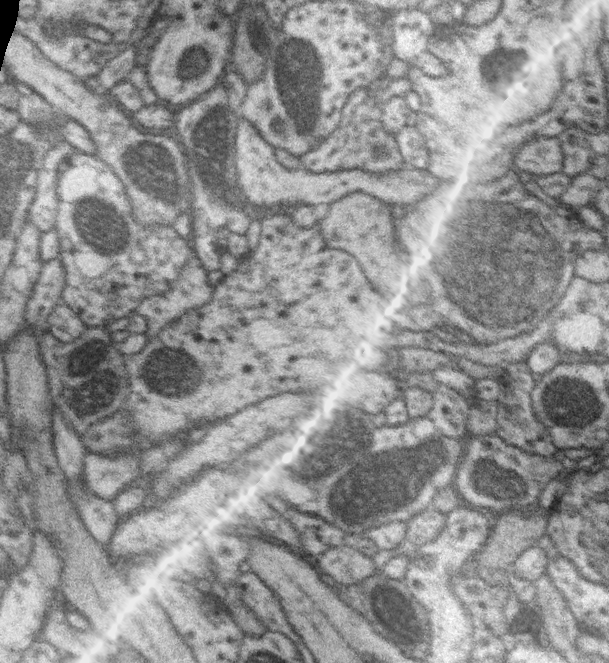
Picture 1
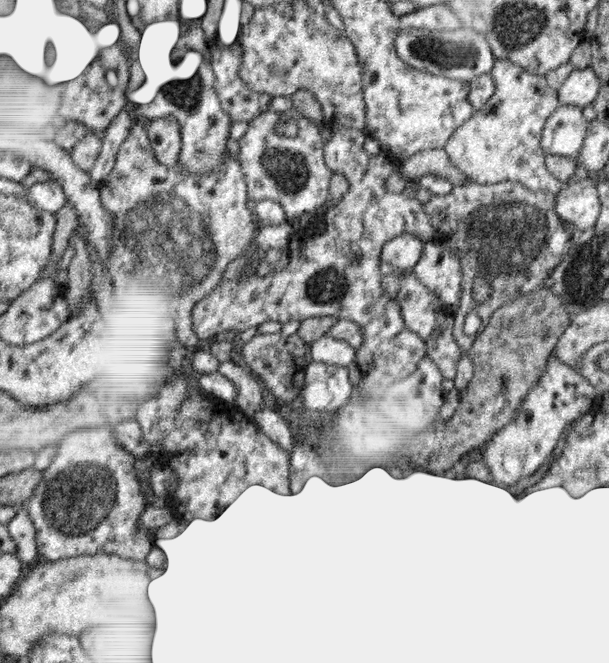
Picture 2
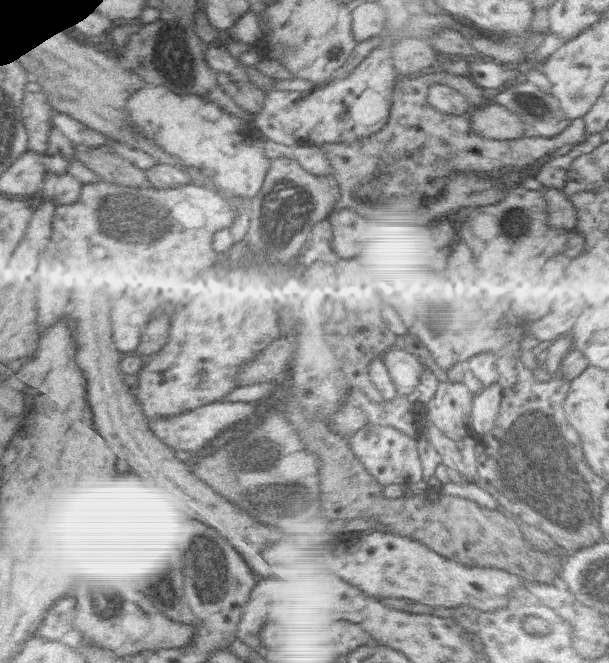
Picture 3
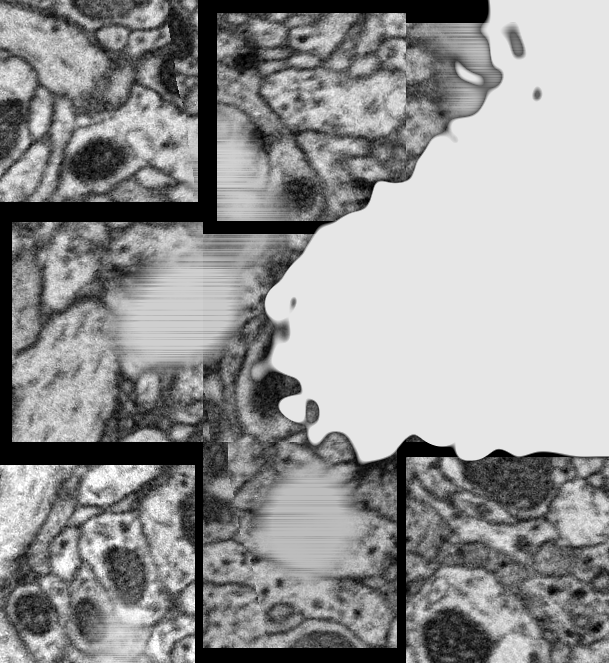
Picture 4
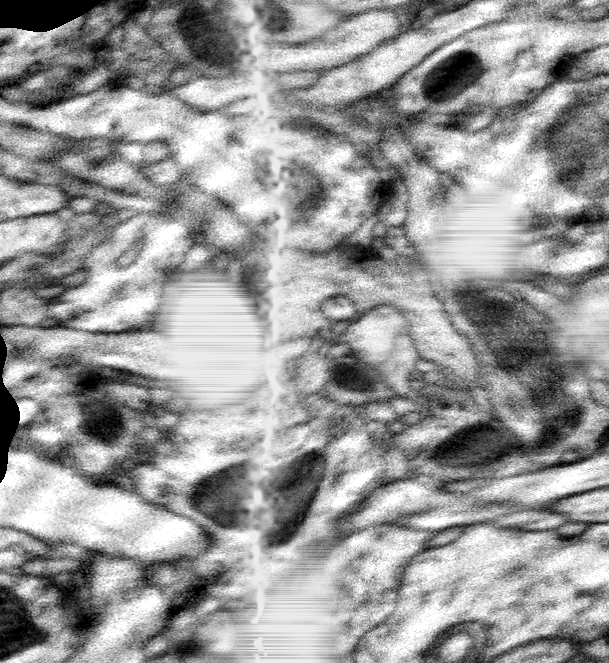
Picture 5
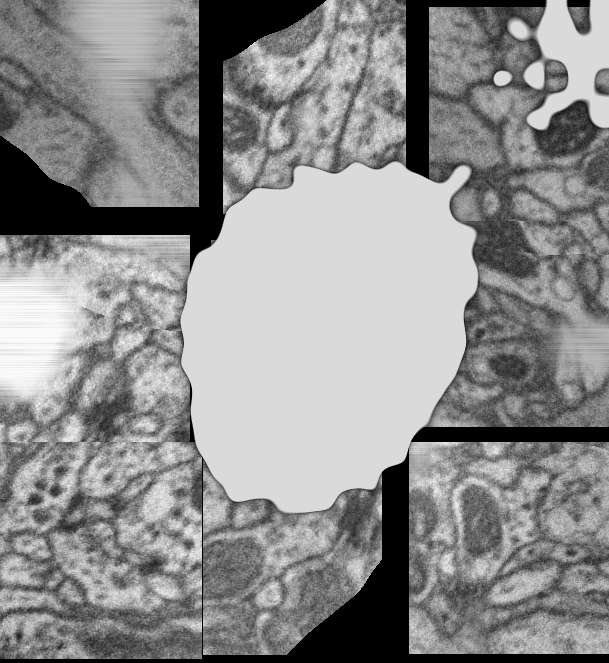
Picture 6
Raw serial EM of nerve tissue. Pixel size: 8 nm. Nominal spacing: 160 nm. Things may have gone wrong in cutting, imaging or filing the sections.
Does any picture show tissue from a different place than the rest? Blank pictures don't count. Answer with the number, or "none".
5

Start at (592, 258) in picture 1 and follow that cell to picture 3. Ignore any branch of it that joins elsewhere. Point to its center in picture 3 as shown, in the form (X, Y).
(498, 123)

